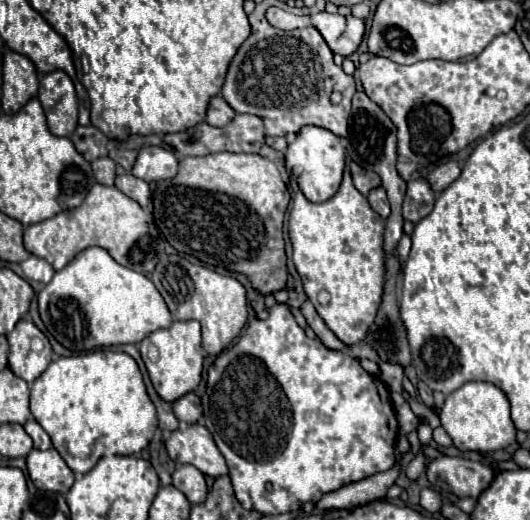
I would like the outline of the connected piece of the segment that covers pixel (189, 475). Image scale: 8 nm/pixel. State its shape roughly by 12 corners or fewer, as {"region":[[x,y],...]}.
{"region":[[191,464],[177,466],[173,486],[191,504],[207,496],[205,476]]}

